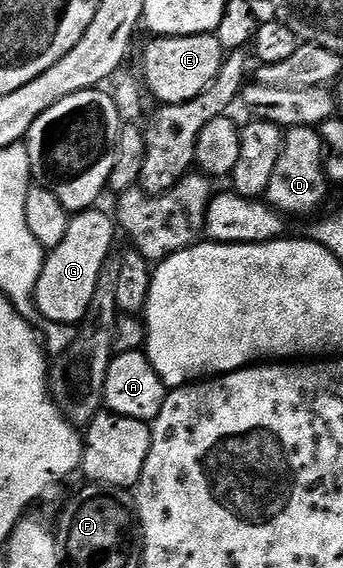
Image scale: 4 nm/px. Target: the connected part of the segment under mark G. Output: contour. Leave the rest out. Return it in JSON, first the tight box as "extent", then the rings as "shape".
{"extent":[34,209,117,324],"shape":[[[88,209],[72,214],[69,230],[65,232],[61,245],[46,252],[34,294],[35,307],[44,320],[82,324],[89,301],[93,301],[93,293],[97,289],[97,277],[101,277],[101,269],[112,258],[115,231],[117,235],[116,220],[108,212],[107,216],[99,210]]]}

